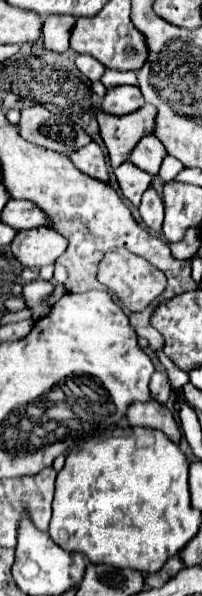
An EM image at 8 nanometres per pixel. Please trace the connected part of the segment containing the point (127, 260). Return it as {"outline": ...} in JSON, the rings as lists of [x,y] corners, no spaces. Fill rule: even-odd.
{"outline":[[[111,249],[99,263],[97,279],[109,287],[129,311],[143,311],[167,286],[167,278],[157,267],[149,265],[143,257],[137,257],[127,249]]]}

